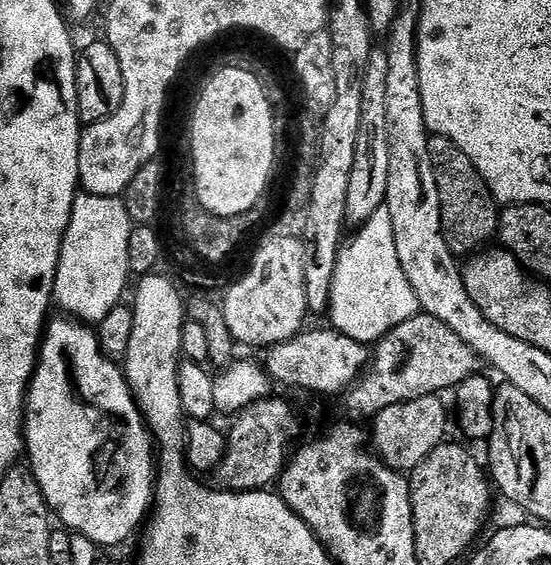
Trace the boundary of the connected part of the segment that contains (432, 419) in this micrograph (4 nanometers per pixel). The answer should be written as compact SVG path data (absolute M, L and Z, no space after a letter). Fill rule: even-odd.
M442 396L422 397L421 399L413 399L409 403L401 403L400 405L390 405L385 407L385 411L381 411L373 418L375 430L369 433L369 437L375 440L373 446L374 452L379 460L384 461L391 469L397 469L400 473L410 474L412 469L418 467L429 454L435 450L438 445L444 444L448 440L447 437L447 409L449 413L449 405L443 402Z

